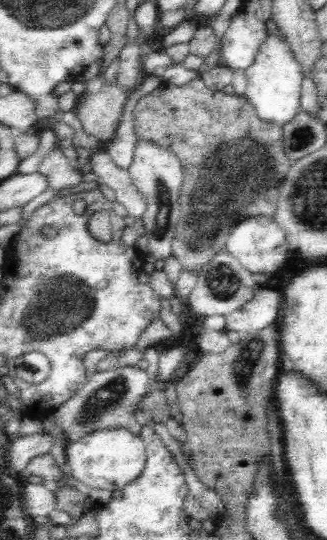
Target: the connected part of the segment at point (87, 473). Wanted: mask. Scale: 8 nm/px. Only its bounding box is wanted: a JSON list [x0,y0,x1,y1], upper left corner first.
[65,429,146,491]

